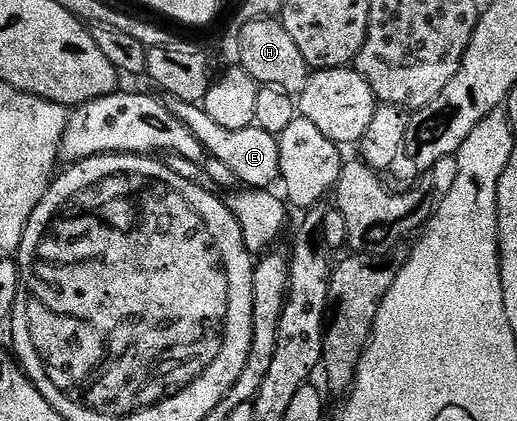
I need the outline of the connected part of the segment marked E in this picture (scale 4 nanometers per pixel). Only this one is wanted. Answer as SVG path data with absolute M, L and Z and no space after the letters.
M169 98L167 105L175 116L179 116L187 124L187 128L191 128L191 132L203 144L209 158L223 160L223 164L227 164L227 168L231 168L231 172L235 172L238 183L254 190L268 191L273 186L272 182L276 183L280 179L279 144L274 135L260 130L255 124L247 128L223 128L223 124L219 124L216 120L211 120L211 116L207 116L204 105L196 102Z

